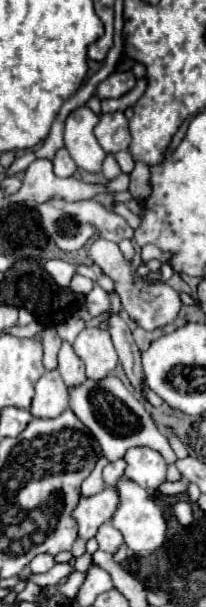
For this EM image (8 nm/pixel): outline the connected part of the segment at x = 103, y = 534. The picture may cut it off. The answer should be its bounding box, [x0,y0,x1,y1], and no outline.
[96,523,124,553]

